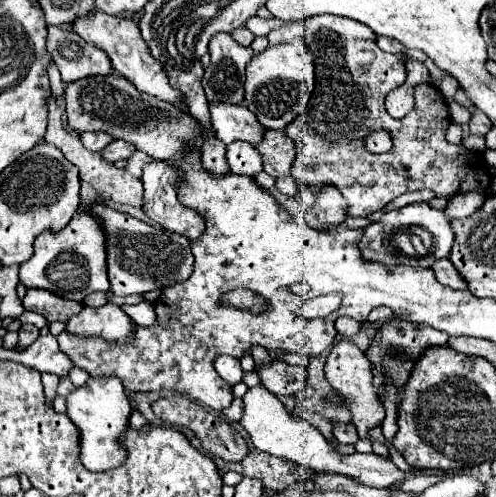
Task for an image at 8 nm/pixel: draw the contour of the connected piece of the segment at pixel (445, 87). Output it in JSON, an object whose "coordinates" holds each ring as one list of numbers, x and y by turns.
{"coordinates":[[443,77,443,79,435,79,433,85,443,93,445,99,453,99,455,91,459,89,459,83,453,77]]}

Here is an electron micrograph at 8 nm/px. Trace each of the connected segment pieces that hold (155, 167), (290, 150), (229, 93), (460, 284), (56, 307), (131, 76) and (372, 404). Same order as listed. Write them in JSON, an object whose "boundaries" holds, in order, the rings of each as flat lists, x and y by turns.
{"boundaries":[[[151,161,149,165,145,165,145,169,143,169,143,185,145,185,145,197,143,197,145,205,143,205,143,209,145,209,147,217,157,221,163,229,185,235,191,241,197,241,205,231,205,221,203,221,203,217,199,213,195,213,193,209,187,209,177,199,175,185,177,185,179,179,181,179,181,173,177,169,173,169,165,161]],[[263,131,261,143,255,147,263,159,263,169,275,177,275,187,297,199,297,183,291,175,291,165,299,155,297,143,285,131]],[[217,33,209,41,211,65,203,75,203,89,207,99,219,97,227,103,243,101,243,73,247,61,253,57,251,47,239,45,229,33]],[[449,259,435,261,435,265,431,269,435,271,435,277,439,283,443,283,451,289,467,289,467,281,459,275,459,271,453,267,453,263]],[[27,289,25,297,23,297,23,305,29,311,41,313,49,323,51,321,67,323,73,315,77,315,83,309,81,303,63,299,63,297,59,297,51,291,45,291,45,289]],[[91,13,79,21,73,23,73,29,77,35,81,35,87,43,99,45,103,51,107,51,107,55,111,57,113,69,125,77,127,81,131,81,139,93,147,93,157,97,159,101,171,103,175,107,185,107,183,103,183,93,179,89,173,89,169,85,169,77,163,69,163,63,157,61,151,51,147,49,147,43,143,41,141,33,139,33,139,25,131,19,119,19,115,15,107,15,107,13]],[[339,341,329,357,327,357,327,363,325,363,325,377,327,381,341,393,341,397,347,401,347,407,351,409,353,413,353,425,357,427,357,433,359,433,359,439,369,439,371,445,373,445,373,453,381,455,381,457,387,457,389,455,389,447,381,441,375,441,369,431,375,429,375,427,381,427,383,425,383,419,385,419,385,409,383,405,377,401,377,393,371,385,371,363,369,359,363,355,363,351,353,345,351,341]]]}

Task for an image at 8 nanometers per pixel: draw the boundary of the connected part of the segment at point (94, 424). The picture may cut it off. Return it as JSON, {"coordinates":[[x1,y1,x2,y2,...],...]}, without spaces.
{"coordinates":[[89,377,85,387,75,387,67,395,67,415,81,431,81,463,89,471,107,471,111,467,119,467,123,455,123,447,119,445,121,429,127,429,127,419,131,413,131,401,119,381,119,377]]}

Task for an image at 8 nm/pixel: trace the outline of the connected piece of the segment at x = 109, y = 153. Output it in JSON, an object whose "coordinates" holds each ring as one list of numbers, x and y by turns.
{"coordinates":[[117,139,111,145,107,145,107,149,103,149,101,155,107,157,107,161,117,161,117,159,129,159,135,151,137,151,135,145,127,143,123,139]]}

